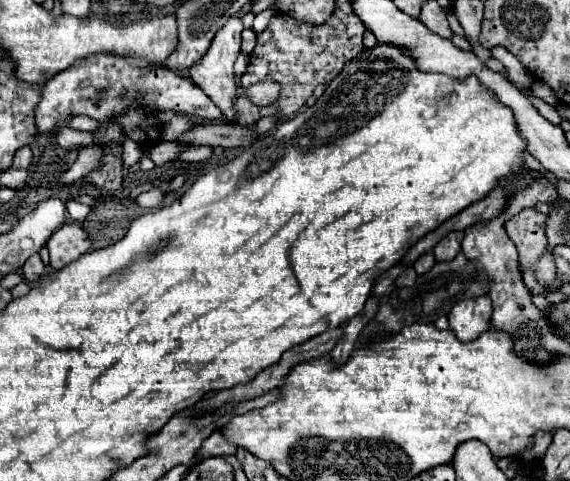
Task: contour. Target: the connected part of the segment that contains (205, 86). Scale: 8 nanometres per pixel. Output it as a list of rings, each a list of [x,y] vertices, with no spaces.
[[[230,18],[224,28],[216,34],[216,38],[212,40],[208,52],[204,54],[204,58],[200,58],[198,62],[194,62],[194,66],[190,66],[188,74],[190,78],[202,86],[202,90],[216,102],[216,106],[222,110],[224,114],[224,122],[236,122],[236,110],[234,110],[234,100],[238,94],[238,86],[234,80],[234,62],[240,54],[240,32],[242,32],[242,22],[240,18]]]

